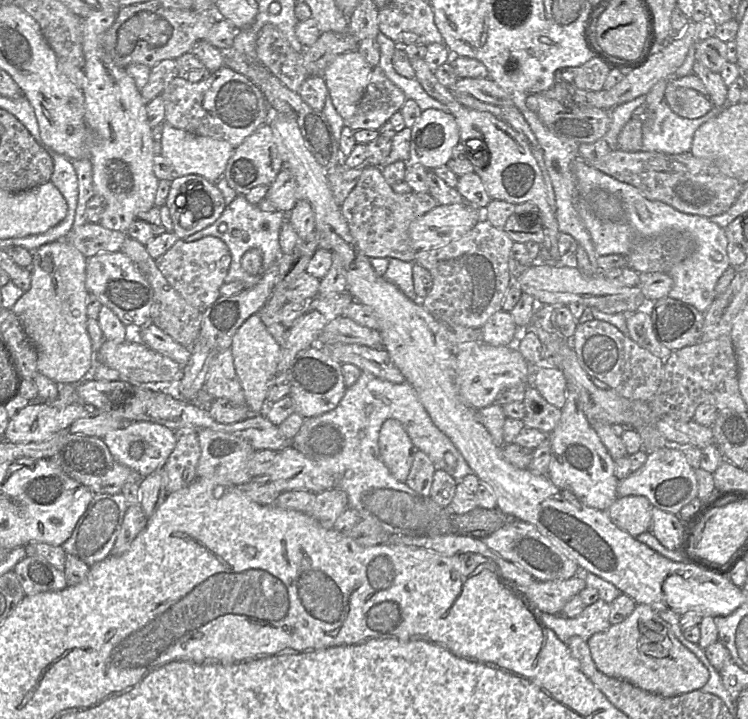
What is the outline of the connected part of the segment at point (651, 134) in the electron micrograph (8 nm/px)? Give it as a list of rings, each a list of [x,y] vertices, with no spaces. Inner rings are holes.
[[[665,101],[661,102],[653,111],[653,122],[651,126],[645,126],[644,119],[642,116],[640,116],[643,121],[642,150],[657,151],[665,154],[681,154],[690,152],[694,133],[696,130],[711,118],[718,116],[729,105],[732,104],[726,102],[722,106],[713,107],[707,114],[702,117],[688,119],[674,113]]]

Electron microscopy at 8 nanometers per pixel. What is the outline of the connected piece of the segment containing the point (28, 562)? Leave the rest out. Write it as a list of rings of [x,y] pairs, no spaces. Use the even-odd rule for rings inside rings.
[[[25,556],[13,571],[19,576],[25,595],[60,591],[67,587],[63,570],[51,565],[41,556]]]

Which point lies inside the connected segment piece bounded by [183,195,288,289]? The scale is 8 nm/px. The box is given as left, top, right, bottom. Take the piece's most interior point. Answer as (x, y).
(259, 229)

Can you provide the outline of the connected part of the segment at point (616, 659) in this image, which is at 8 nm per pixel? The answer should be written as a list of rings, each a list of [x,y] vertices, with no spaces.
[[[637,604],[623,622],[592,635],[587,644],[596,667],[607,676],[627,681],[662,697],[701,689],[709,680],[707,668],[679,642],[658,612],[649,605]]]

